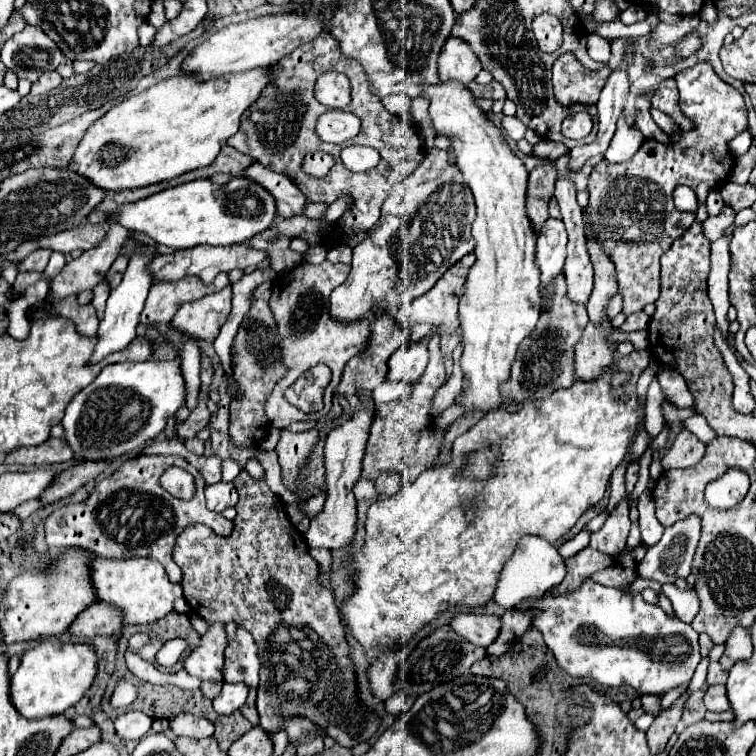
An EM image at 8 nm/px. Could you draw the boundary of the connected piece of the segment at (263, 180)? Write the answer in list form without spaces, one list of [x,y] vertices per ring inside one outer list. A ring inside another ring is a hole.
[[[254,161],[250,167],[246,167],[242,175],[246,179],[262,185],[276,199],[278,215],[294,217],[294,215],[302,213],[302,207],[306,205],[306,197],[286,175],[270,171],[268,167],[262,167],[258,161]]]

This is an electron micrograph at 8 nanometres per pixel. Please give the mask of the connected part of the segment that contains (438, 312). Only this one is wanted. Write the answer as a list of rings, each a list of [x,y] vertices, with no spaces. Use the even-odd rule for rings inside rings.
[[[470,253],[470,255],[466,255],[466,259],[462,259],[462,263],[456,263],[454,267],[450,267],[450,271],[446,271],[446,275],[442,275],[442,279],[438,279],[438,283],[426,295],[418,297],[410,307],[398,311],[396,323],[406,331],[410,327],[414,327],[416,323],[432,323],[440,331],[440,335],[452,335],[454,331],[458,331],[460,329],[458,303],[460,303],[460,297],[464,291],[468,269],[474,265],[474,261],[476,261],[476,255]]]

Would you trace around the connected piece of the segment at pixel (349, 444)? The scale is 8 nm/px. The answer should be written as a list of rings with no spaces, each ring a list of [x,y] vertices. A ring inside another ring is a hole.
[[[362,391],[360,397],[360,407],[354,413],[352,419],[348,419],[346,423],[342,423],[340,427],[332,429],[326,437],[326,445],[324,445],[324,467],[326,467],[326,503],[324,509],[318,517],[312,519],[306,537],[308,547],[324,547],[324,549],[340,549],[350,545],[352,535],[356,531],[356,499],[352,493],[354,483],[360,477],[362,471],[362,457],[364,457],[364,449],[366,449],[366,439],[370,433],[370,425],[374,419],[374,405],[372,401],[372,391]]]

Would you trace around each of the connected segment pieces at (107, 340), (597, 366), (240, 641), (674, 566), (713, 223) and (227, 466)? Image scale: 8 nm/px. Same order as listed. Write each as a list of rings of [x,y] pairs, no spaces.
[[[150,247],[150,255],[146,255],[146,259],[142,259],[142,255],[138,255],[138,253],[134,253],[134,259],[130,259],[130,265],[126,269],[126,275],[124,275],[122,283],[116,289],[110,291],[108,305],[106,305],[106,315],[100,321],[100,327],[98,327],[98,343],[96,343],[94,353],[92,353],[90,361],[88,361],[90,365],[102,361],[110,353],[116,353],[116,351],[126,349],[134,341],[136,327],[138,327],[138,319],[140,319],[140,313],[144,309],[144,301],[148,297],[148,291],[152,287],[150,275],[146,275],[146,263],[150,259],[154,259],[154,253],[156,251],[152,247]]]
[[[588,323],[582,339],[576,347],[576,379],[596,381],[602,371],[614,361],[616,347],[610,349],[610,343],[598,335],[598,327]]]
[[[238,627],[236,637],[224,651],[222,679],[224,683],[246,683],[250,689],[254,689],[258,685],[258,669],[258,647],[252,635],[244,627]]]
[[[690,517],[690,519],[674,523],[672,527],[664,531],[662,539],[656,545],[648,547],[646,557],[638,565],[638,575],[644,579],[652,579],[658,585],[674,583],[678,577],[688,577],[692,571],[692,559],[694,559],[698,539],[700,539],[700,519],[698,517]]]
[[[724,205],[724,213],[722,213],[722,215],[718,215],[718,217],[708,217],[708,219],[702,223],[704,237],[706,237],[710,243],[716,241],[716,239],[720,239],[722,231],[724,231],[728,225],[732,225],[732,221],[734,221],[734,211],[732,211],[732,207]]]
[[[234,459],[222,463],[222,481],[230,483],[230,481],[234,481],[238,477],[238,473],[240,473],[240,465]]]

